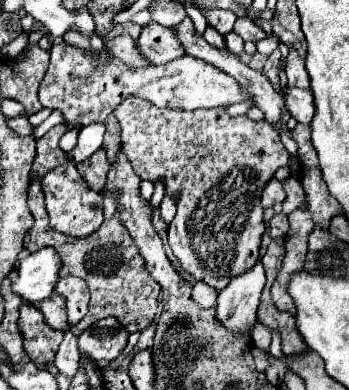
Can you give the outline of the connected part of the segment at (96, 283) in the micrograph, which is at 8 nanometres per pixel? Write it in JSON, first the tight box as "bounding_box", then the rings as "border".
{"bounding_box":[26,124,160,336],"border":[[[58,124],[48,134],[44,134],[36,144],[36,158],[32,164],[34,178],[32,178],[32,186],[28,188],[28,208],[34,216],[34,224],[30,228],[30,242],[26,244],[26,248],[38,250],[38,248],[52,246],[62,260],[62,276],[78,276],[78,278],[86,280],[86,284],[90,288],[90,306],[88,306],[88,314],[72,328],[74,336],[80,336],[80,332],[84,332],[90,324],[94,324],[100,318],[108,318],[108,316],[114,316],[118,320],[118,324],[122,324],[130,334],[140,332],[152,324],[152,320],[158,312],[160,284],[148,274],[148,270],[144,266],[144,258],[140,256],[140,252],[138,252],[134,240],[130,238],[130,234],[126,232],[126,228],[122,228],[118,214],[112,220],[104,220],[102,228],[98,232],[94,232],[94,236],[86,236],[86,238],[62,236],[62,234],[54,232],[48,224],[40,180],[50,170],[54,170],[58,164],[64,164],[68,160],[68,154],[62,152],[58,146],[58,140],[64,132],[66,132],[66,126]]]}

